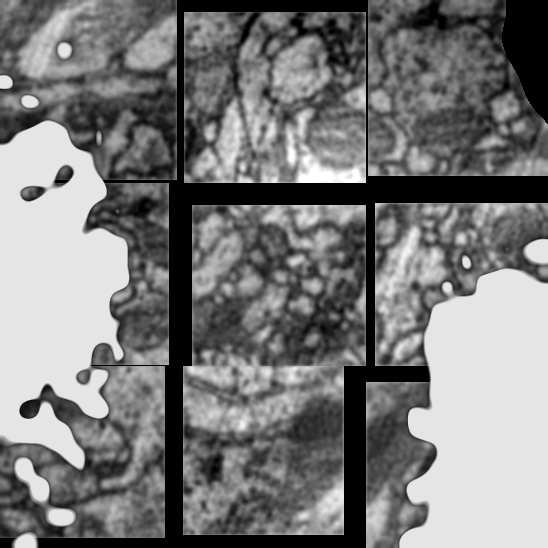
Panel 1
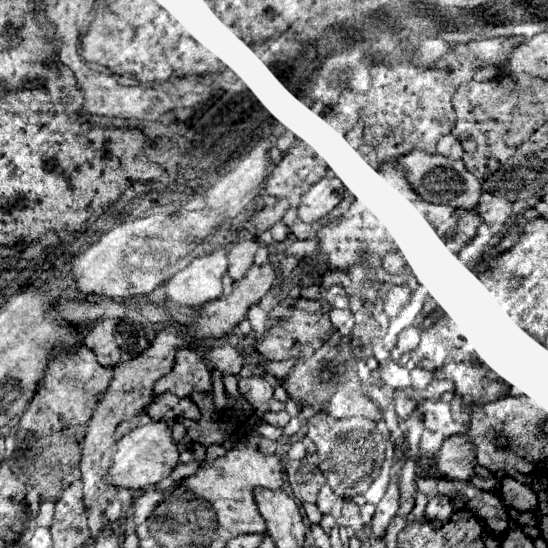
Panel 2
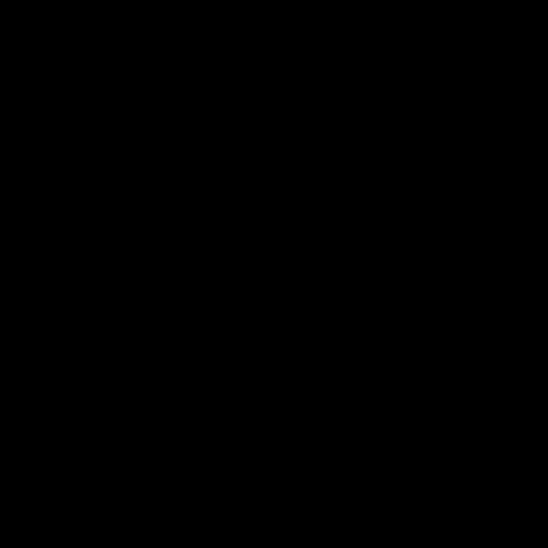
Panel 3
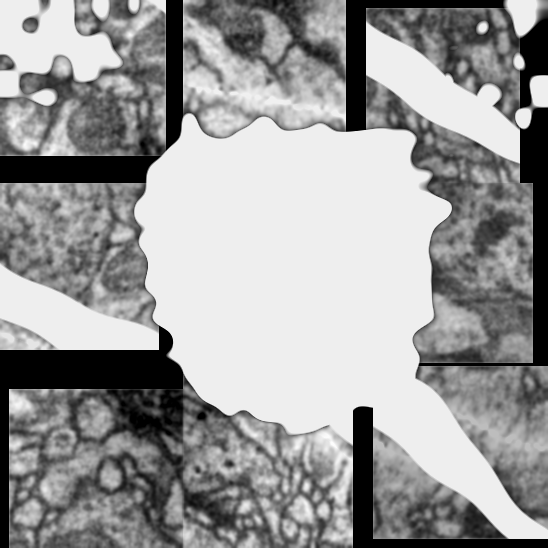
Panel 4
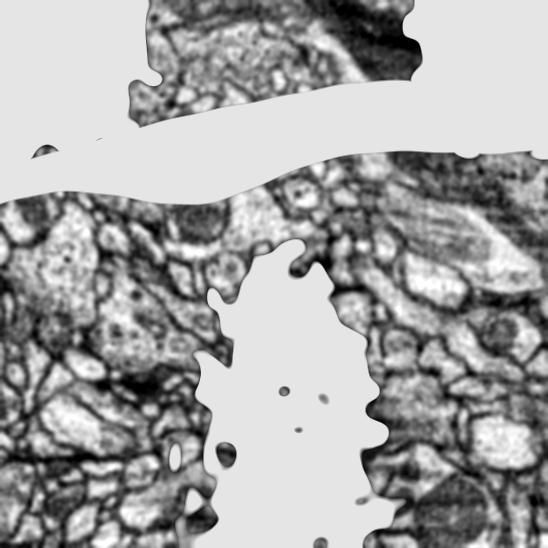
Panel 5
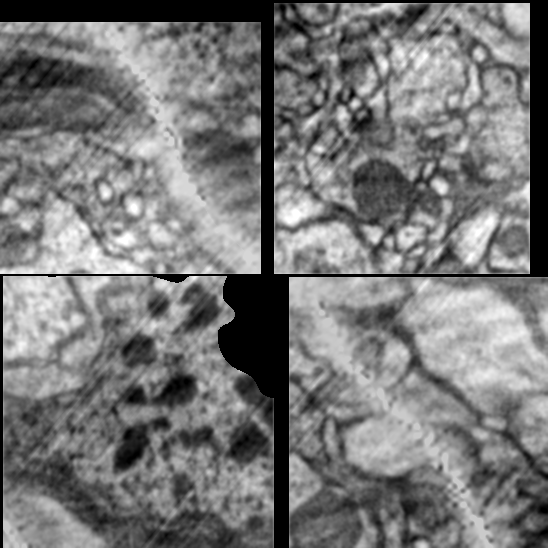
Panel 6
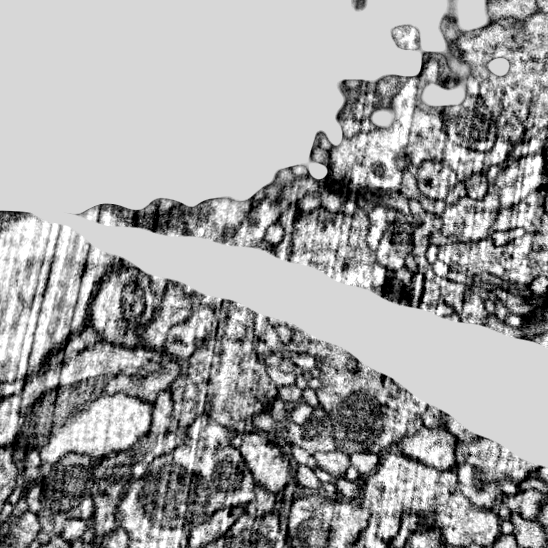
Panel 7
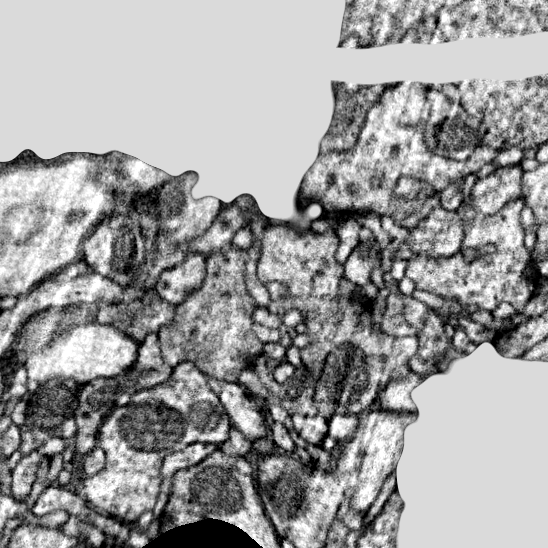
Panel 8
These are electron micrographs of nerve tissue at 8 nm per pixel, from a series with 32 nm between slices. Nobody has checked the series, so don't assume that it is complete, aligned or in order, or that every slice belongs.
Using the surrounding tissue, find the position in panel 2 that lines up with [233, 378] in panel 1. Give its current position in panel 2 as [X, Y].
[131, 65]

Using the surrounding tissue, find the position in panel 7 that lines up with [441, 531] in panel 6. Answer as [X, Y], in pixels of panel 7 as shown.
[55, 514]

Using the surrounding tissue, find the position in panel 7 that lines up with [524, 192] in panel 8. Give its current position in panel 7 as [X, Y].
[547, 180]

